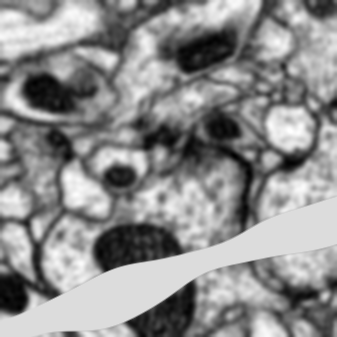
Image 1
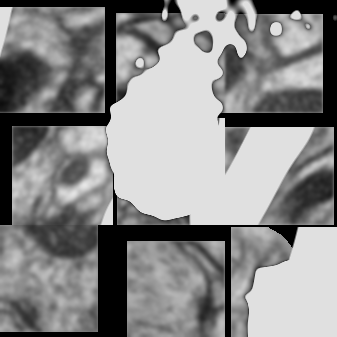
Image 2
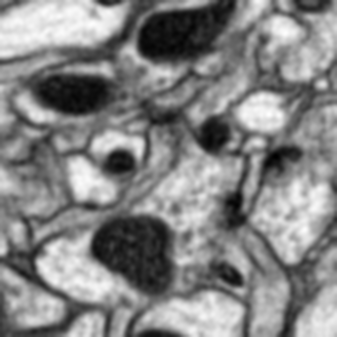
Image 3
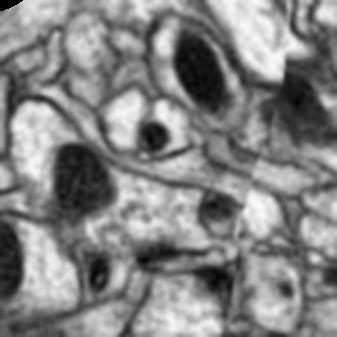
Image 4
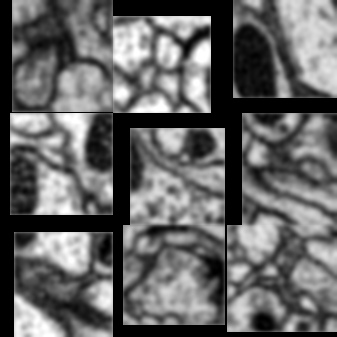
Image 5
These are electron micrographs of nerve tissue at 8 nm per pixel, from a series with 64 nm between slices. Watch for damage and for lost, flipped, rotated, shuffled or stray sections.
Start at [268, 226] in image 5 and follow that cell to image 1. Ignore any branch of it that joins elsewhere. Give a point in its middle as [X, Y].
[291, 129]

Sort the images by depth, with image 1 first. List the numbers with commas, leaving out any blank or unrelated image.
1, 2, 3, 4, 5

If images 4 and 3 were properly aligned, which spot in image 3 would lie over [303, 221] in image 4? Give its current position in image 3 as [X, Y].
[284, 76]

